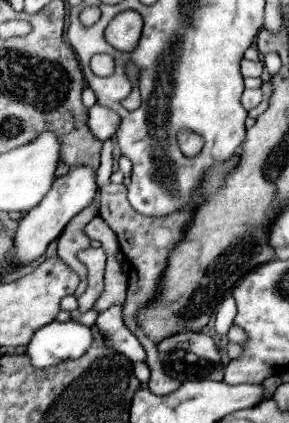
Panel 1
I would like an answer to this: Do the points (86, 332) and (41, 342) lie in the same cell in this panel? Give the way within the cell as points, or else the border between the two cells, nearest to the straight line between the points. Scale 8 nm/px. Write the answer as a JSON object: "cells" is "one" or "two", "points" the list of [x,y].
{"cells":"one","points":[[64,338]]}

